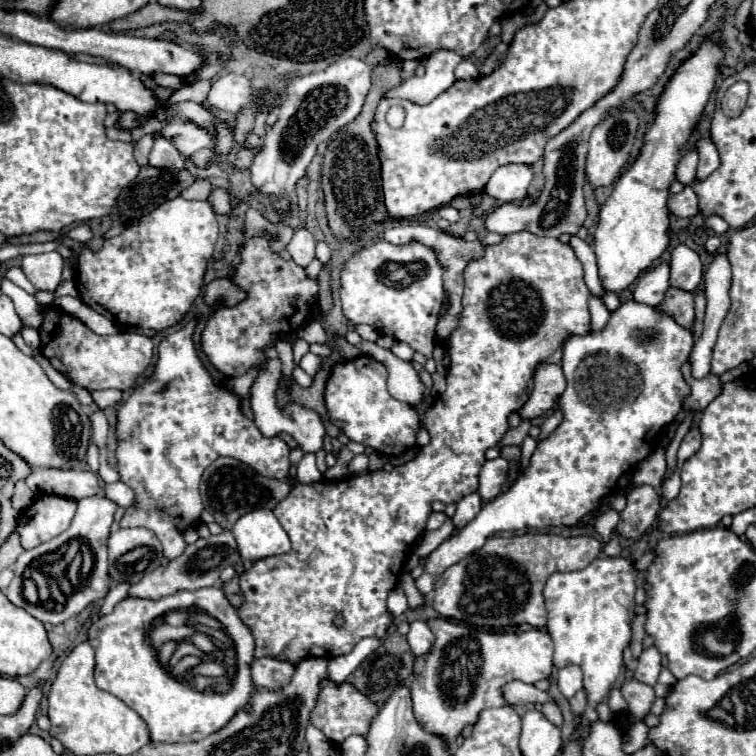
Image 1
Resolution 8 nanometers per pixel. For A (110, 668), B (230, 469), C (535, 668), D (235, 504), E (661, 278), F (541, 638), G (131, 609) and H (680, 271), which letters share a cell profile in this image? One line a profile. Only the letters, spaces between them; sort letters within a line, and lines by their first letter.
A G
B D
C F
E
H

